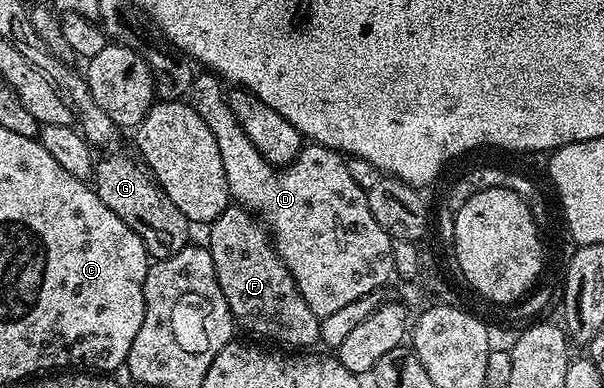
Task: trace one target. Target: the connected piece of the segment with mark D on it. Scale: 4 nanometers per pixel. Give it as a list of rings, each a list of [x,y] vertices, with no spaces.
[[[206,70],[200,71],[198,75],[196,75],[195,78],[195,86],[194,86],[194,92],[193,92],[193,107],[197,110],[197,114],[201,114],[201,120],[205,122],[205,126],[209,126],[209,130],[213,134],[213,139],[217,142],[217,150],[219,153],[221,153],[221,163],[225,165],[225,178],[229,182],[229,190],[231,191],[231,199],[234,201],[234,203],[237,205],[244,204],[246,211],[248,213],[254,214],[262,223],[265,225],[273,243],[275,246],[276,252],[279,253],[279,256],[283,261],[285,262],[285,266],[287,269],[291,271],[293,274],[293,278],[297,282],[297,286],[301,290],[301,294],[305,298],[305,302],[309,302],[309,306],[313,310],[313,314],[317,314],[320,318],[324,316],[328,316],[329,314],[337,314],[337,310],[341,310],[341,306],[349,306],[349,302],[357,302],[357,298],[365,298],[366,296],[370,296],[372,294],[378,293],[380,290],[379,287],[382,286],[383,283],[386,282],[387,279],[392,279],[395,267],[393,266],[393,246],[391,245],[393,237],[388,234],[386,228],[382,228],[379,223],[377,222],[377,218],[373,218],[373,210],[369,210],[369,202],[367,201],[367,194],[364,192],[363,188],[361,186],[357,186],[357,182],[353,182],[353,177],[349,174],[349,166],[347,165],[347,160],[344,159],[340,153],[337,153],[332,150],[332,148],[326,148],[323,144],[316,144],[314,142],[308,143],[300,152],[297,153],[294,160],[291,161],[290,164],[285,164],[282,166],[276,166],[274,164],[270,164],[268,162],[267,158],[265,156],[262,156],[262,154],[257,150],[257,146],[253,146],[253,142],[249,138],[249,134],[245,134],[245,130],[240,126],[240,124],[237,122],[237,114],[233,114],[233,110],[229,106],[229,102],[227,101],[227,92],[225,91],[225,84],[220,77],[216,76],[215,73],[209,72]]]

